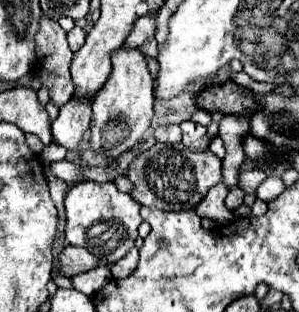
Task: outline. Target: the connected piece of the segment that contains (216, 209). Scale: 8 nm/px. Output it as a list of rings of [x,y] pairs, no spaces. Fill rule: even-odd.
[[[217,183],[217,187],[211,187],[209,193],[205,195],[205,199],[195,207],[197,215],[209,217],[209,219],[219,221],[219,223],[233,221],[233,213],[223,203],[227,193],[229,193],[229,189],[225,189],[225,183]]]

